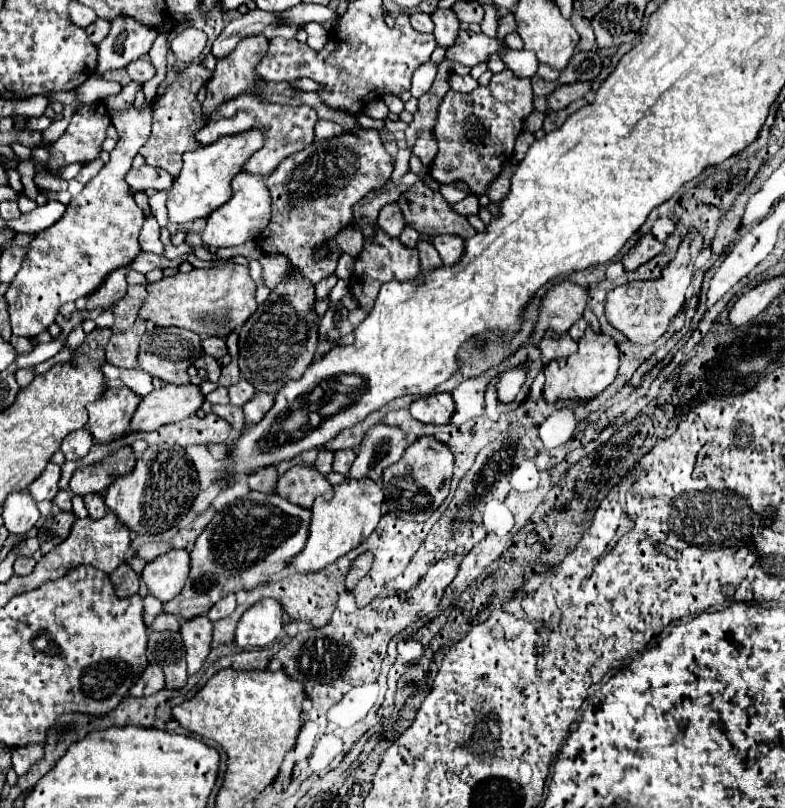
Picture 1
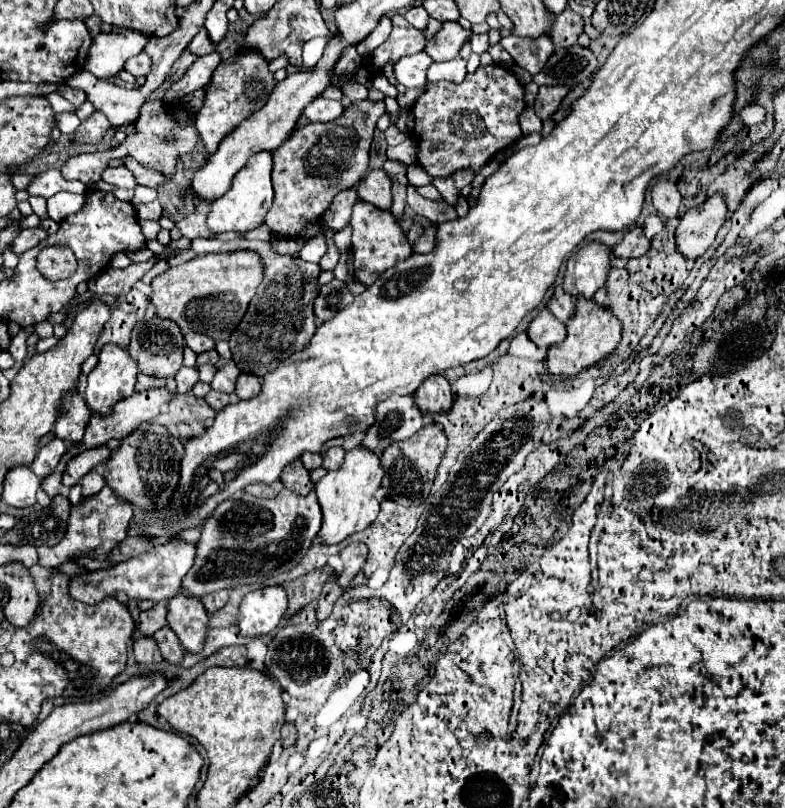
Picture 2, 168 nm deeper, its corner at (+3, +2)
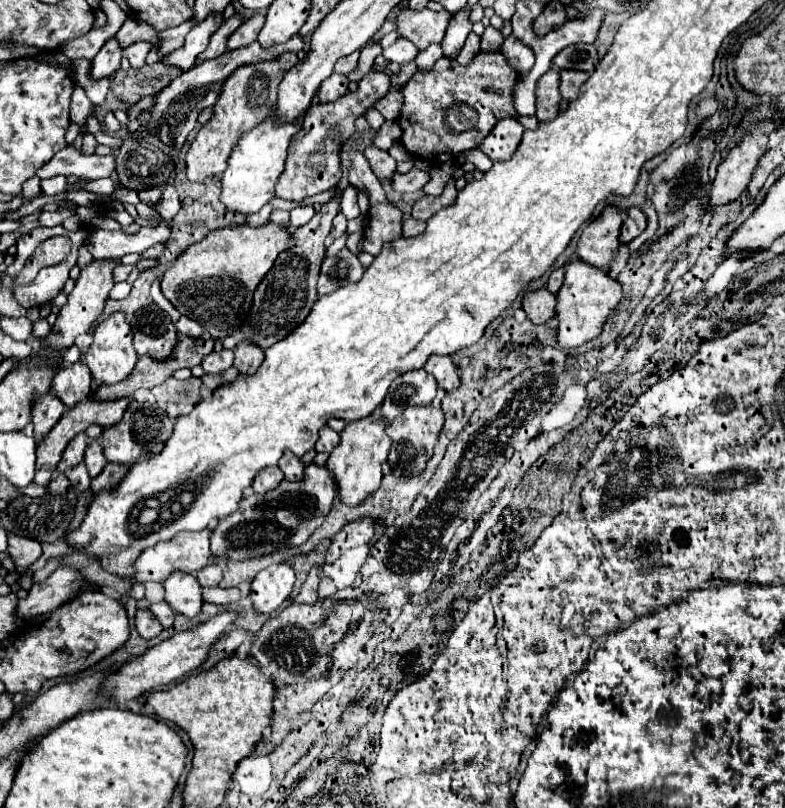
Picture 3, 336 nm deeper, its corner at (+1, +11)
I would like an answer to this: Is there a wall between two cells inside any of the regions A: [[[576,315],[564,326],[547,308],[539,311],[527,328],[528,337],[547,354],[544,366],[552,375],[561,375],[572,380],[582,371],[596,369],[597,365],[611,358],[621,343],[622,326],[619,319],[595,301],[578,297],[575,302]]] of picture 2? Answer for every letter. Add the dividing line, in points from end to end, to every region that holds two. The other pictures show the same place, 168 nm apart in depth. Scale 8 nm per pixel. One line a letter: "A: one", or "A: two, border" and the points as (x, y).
A: two, border (565, 326), (566, 336), (547, 350)

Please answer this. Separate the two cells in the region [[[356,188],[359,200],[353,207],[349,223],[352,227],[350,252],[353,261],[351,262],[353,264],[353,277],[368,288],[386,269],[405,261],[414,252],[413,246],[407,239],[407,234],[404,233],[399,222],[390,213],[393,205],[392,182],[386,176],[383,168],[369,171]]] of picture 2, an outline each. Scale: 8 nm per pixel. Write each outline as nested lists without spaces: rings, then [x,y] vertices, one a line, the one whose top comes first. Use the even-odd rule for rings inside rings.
[[[383,168],[369,171],[356,188],[359,199],[382,211],[390,211],[393,205],[392,182]]]
[[[359,199],[353,207],[349,224],[352,227],[350,252],[353,259],[351,261],[353,277],[356,281],[364,283],[366,288],[371,287],[386,269],[405,261],[408,256],[414,254],[413,246],[410,245],[407,234],[401,229],[399,222],[390,211],[382,211],[367,201]]]

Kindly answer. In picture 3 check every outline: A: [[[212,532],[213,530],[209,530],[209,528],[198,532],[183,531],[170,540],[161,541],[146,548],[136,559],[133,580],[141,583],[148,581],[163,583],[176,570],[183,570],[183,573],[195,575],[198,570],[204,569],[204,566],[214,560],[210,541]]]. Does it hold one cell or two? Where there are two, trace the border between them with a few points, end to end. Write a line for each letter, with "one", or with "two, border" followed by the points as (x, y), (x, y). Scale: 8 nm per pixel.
A: one

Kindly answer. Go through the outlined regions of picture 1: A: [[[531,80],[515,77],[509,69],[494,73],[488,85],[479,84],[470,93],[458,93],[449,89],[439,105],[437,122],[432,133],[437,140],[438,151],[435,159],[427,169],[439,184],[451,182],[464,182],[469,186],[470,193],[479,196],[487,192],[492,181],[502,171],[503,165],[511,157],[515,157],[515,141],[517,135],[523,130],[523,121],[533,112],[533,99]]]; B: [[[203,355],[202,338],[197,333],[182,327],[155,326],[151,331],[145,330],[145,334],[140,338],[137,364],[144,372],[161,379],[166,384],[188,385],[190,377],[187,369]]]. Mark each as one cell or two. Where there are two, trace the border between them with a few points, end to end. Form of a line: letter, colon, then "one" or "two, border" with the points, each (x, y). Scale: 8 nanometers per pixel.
A: one
B: one

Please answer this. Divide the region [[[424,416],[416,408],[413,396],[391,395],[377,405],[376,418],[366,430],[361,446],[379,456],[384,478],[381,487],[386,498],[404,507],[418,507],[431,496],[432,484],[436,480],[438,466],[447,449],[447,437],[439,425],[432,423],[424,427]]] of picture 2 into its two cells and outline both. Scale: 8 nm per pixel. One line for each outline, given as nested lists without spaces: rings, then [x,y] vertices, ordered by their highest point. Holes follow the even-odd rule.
[[[391,395],[377,405],[376,418],[366,430],[361,446],[382,456],[386,447],[410,439],[424,425],[424,416],[416,408],[413,396]]]
[[[432,423],[422,426],[410,439],[401,440],[386,447],[379,456],[384,478],[381,487],[386,498],[404,507],[418,507],[431,496],[432,484],[436,480],[438,466],[443,461],[447,449],[447,437],[439,425]]]

